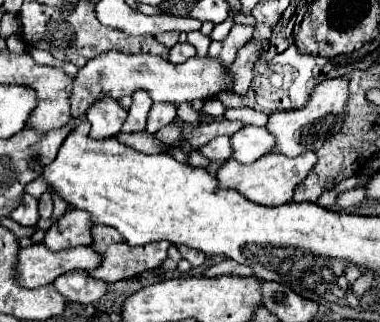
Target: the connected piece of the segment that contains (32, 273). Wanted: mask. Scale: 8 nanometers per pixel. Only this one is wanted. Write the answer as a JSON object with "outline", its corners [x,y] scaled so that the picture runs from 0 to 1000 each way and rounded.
{"outline":[[[116,758],[58,770],[47,789],[42,870],[68,894],[137,882],[153,857],[184,839],[247,839],[268,801],[242,764],[205,764],[163,783],[137,783]]]}

